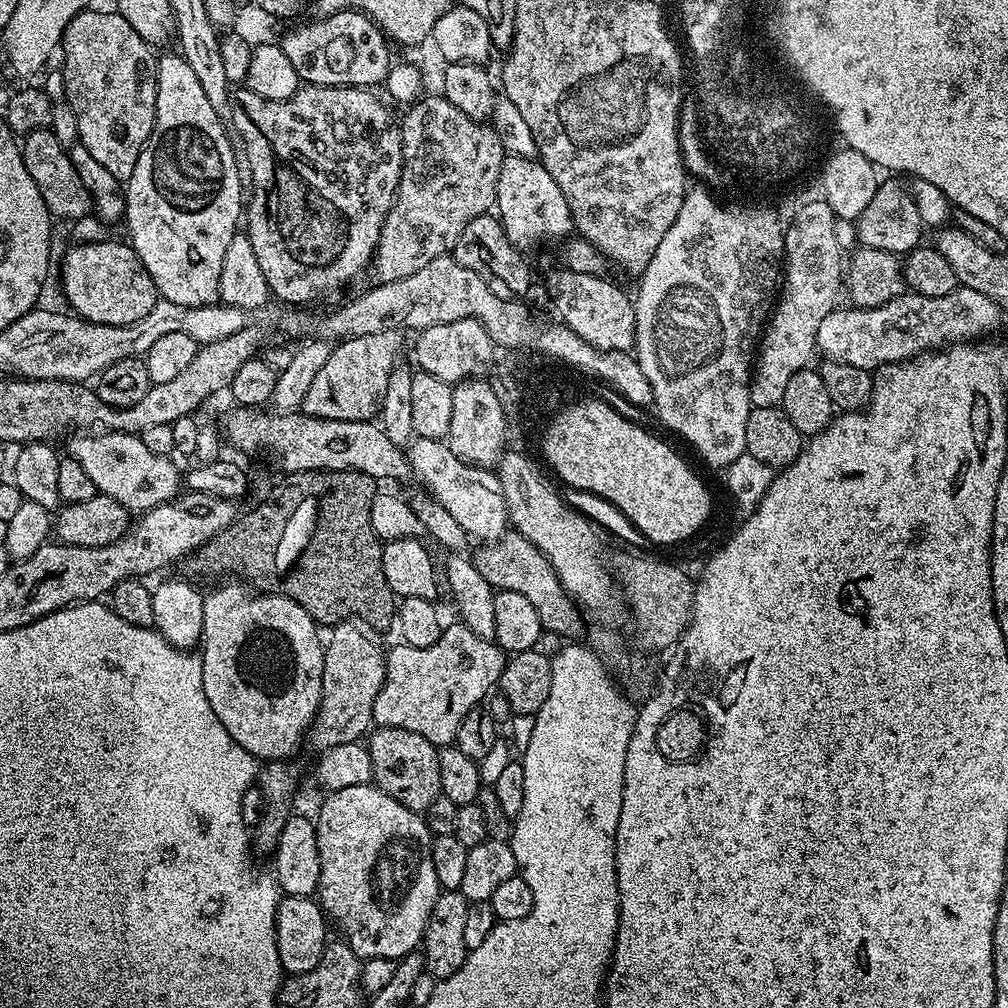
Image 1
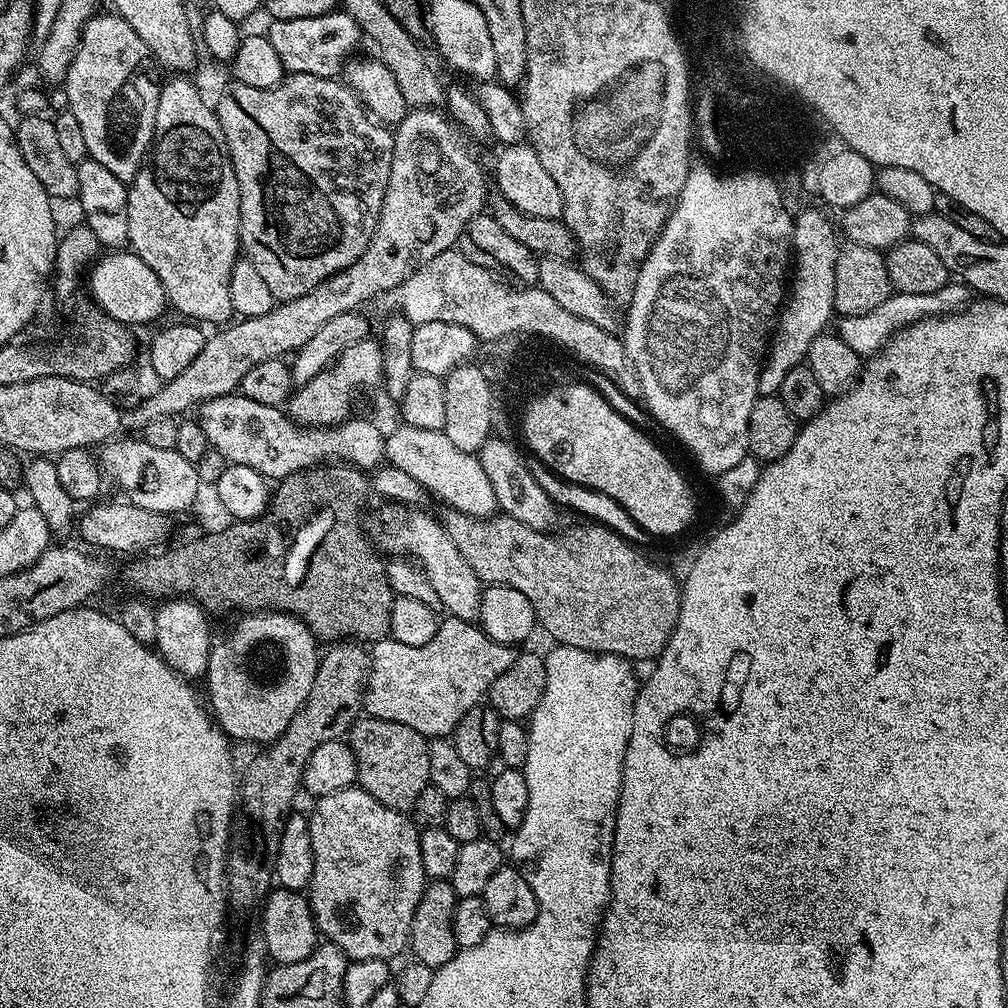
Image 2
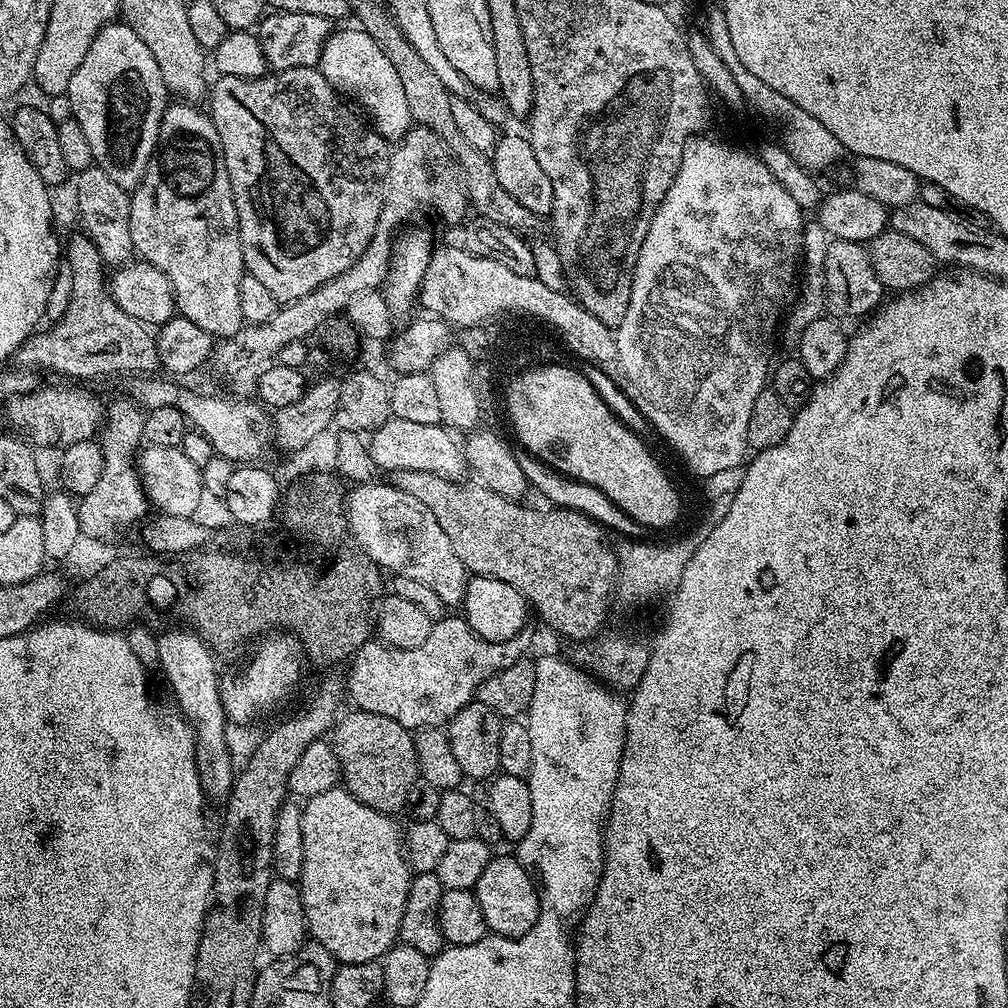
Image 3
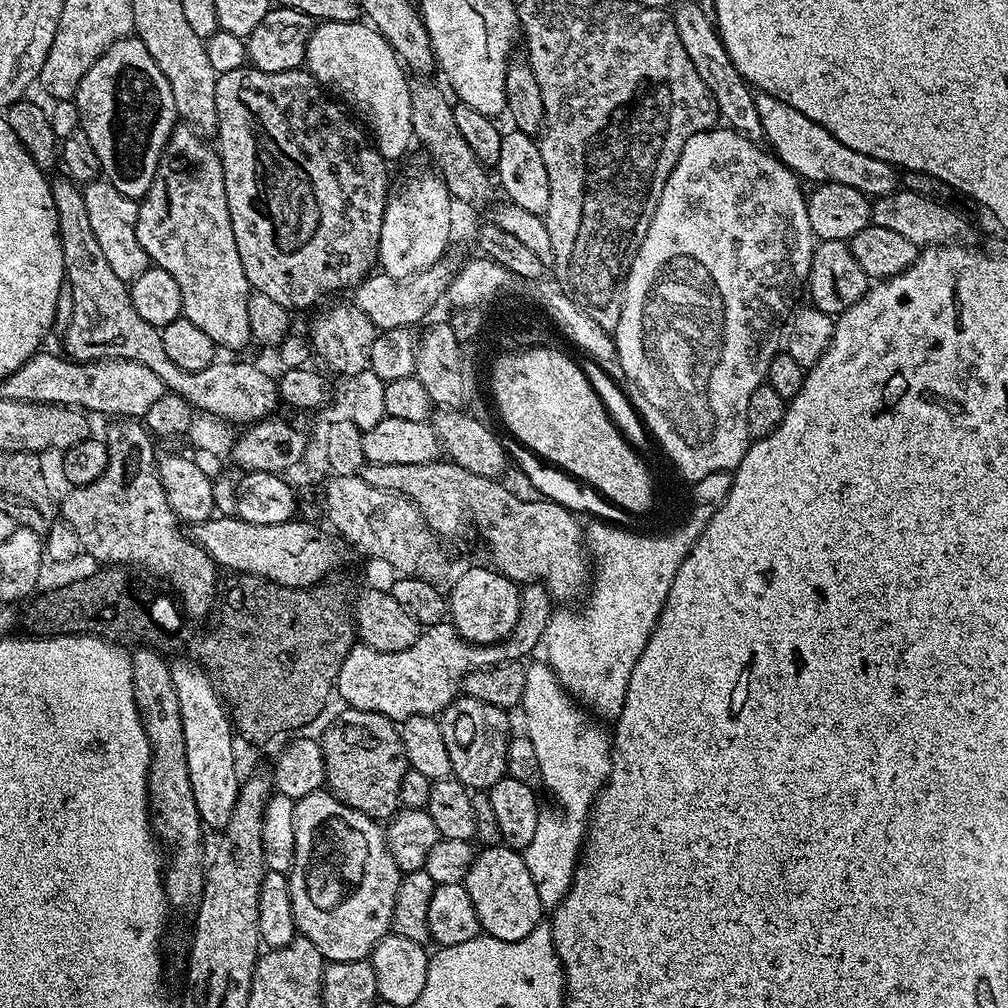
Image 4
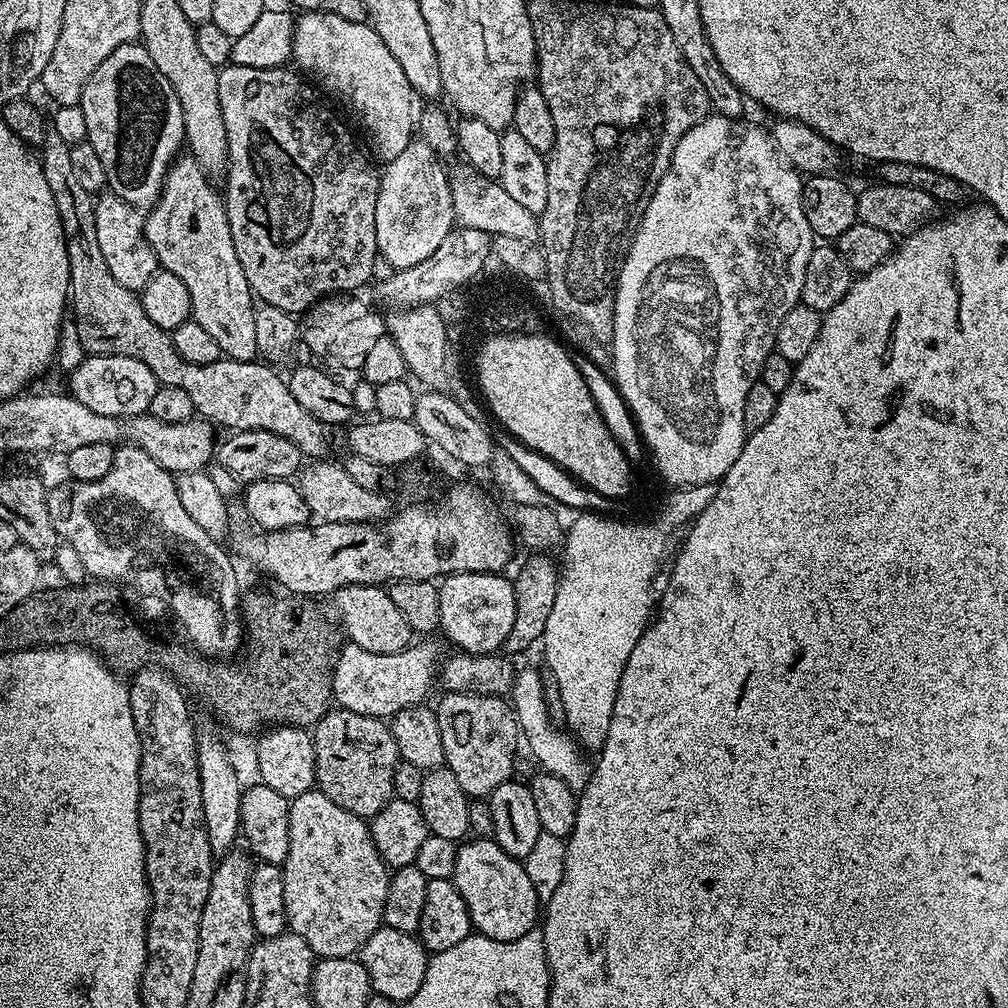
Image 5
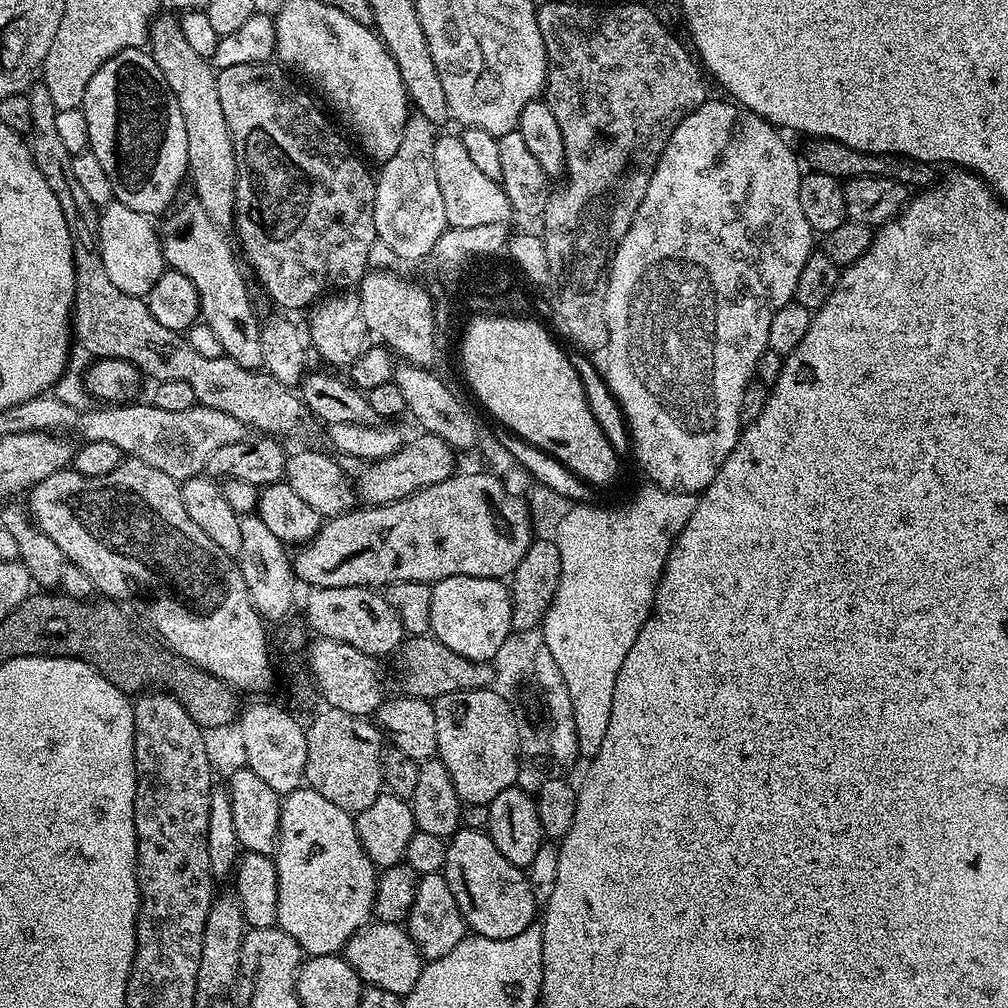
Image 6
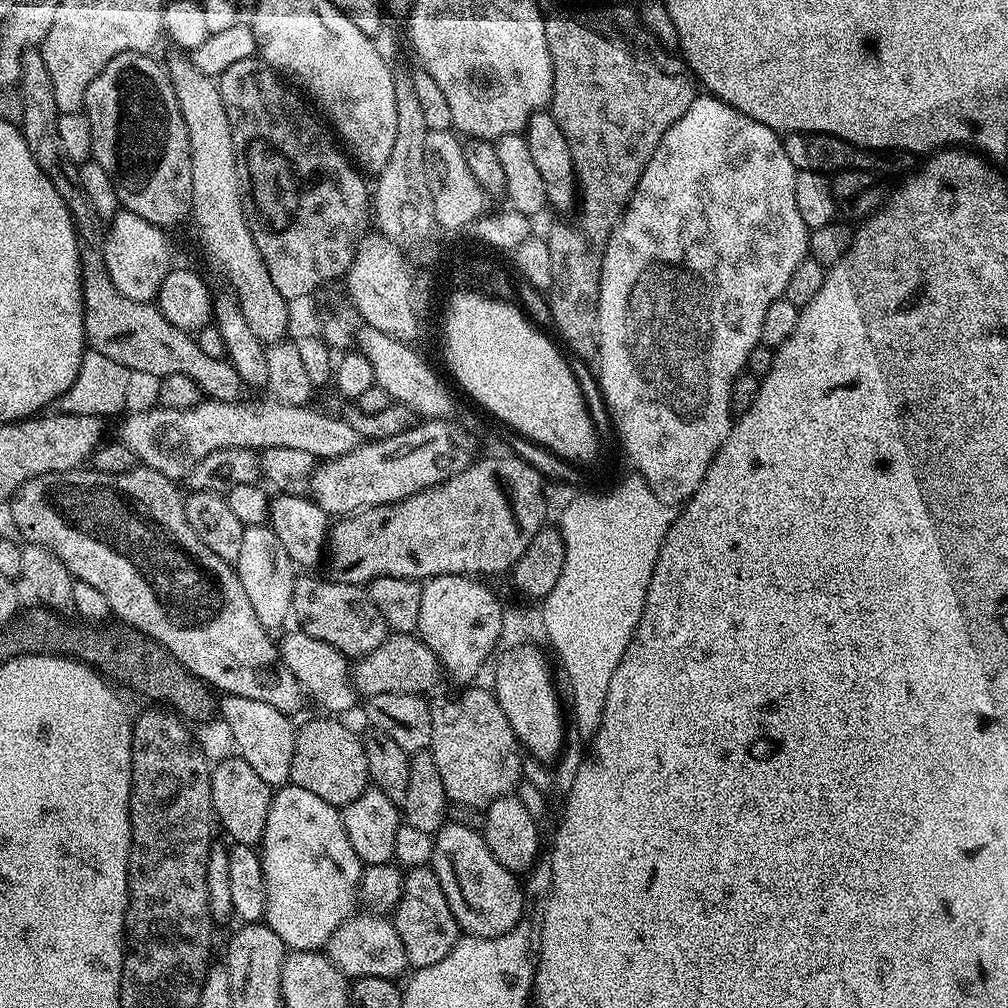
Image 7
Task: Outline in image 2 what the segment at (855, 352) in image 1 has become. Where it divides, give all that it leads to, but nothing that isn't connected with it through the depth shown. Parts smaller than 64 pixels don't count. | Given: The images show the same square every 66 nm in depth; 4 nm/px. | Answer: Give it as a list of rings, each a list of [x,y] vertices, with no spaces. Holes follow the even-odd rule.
[[[949,282],[936,293],[910,294],[896,292],[888,296],[882,306],[874,306],[866,314],[857,316],[845,316],[839,322],[838,334],[850,350],[854,350],[861,358],[871,358],[883,349],[888,339],[901,328],[907,328],[909,324],[916,324],[919,320],[927,320],[929,316],[942,316],[959,312],[969,303],[970,289],[963,282]]]

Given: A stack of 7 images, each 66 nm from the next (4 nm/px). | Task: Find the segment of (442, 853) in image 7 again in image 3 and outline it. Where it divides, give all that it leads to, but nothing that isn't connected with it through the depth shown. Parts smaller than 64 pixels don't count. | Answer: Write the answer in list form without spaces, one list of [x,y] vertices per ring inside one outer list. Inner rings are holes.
[[[493,855],[475,889],[478,906],[486,918],[489,933],[500,938],[522,938],[538,922],[540,917],[540,894],[535,879],[526,871],[515,855]]]

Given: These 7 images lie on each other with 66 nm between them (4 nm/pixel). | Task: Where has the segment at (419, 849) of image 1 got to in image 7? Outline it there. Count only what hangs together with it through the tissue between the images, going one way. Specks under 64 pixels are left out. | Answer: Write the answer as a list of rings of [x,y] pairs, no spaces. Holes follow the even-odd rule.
[[[289,782],[283,786],[277,787],[272,794],[270,810],[266,814],[266,830],[264,831],[263,838],[260,839],[258,851],[264,870],[264,877],[266,878],[266,910],[264,911],[263,923],[268,924],[270,930],[274,930],[274,934],[278,934],[278,938],[282,938],[285,949],[293,952],[321,951],[321,949],[327,945],[328,939],[331,938],[350,917],[352,917],[358,908],[358,893],[360,891],[360,881],[362,879],[362,865],[344,829],[344,817],[341,809],[330,802],[322,802],[322,798],[318,798],[318,794],[310,794],[310,790],[302,790],[302,786],[298,786],[297,784]]]

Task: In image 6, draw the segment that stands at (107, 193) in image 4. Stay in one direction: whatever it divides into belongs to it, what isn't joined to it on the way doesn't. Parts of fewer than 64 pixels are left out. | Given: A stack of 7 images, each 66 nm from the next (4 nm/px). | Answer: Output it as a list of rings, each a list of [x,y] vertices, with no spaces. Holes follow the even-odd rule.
[[[115,202],[103,205],[98,216],[98,235],[102,266],[106,270],[106,278],[122,290],[122,294],[147,298],[150,290],[154,290],[154,282],[162,278],[166,270],[164,251],[160,245],[160,234],[153,217],[138,214],[138,210],[130,210],[130,206]]]

